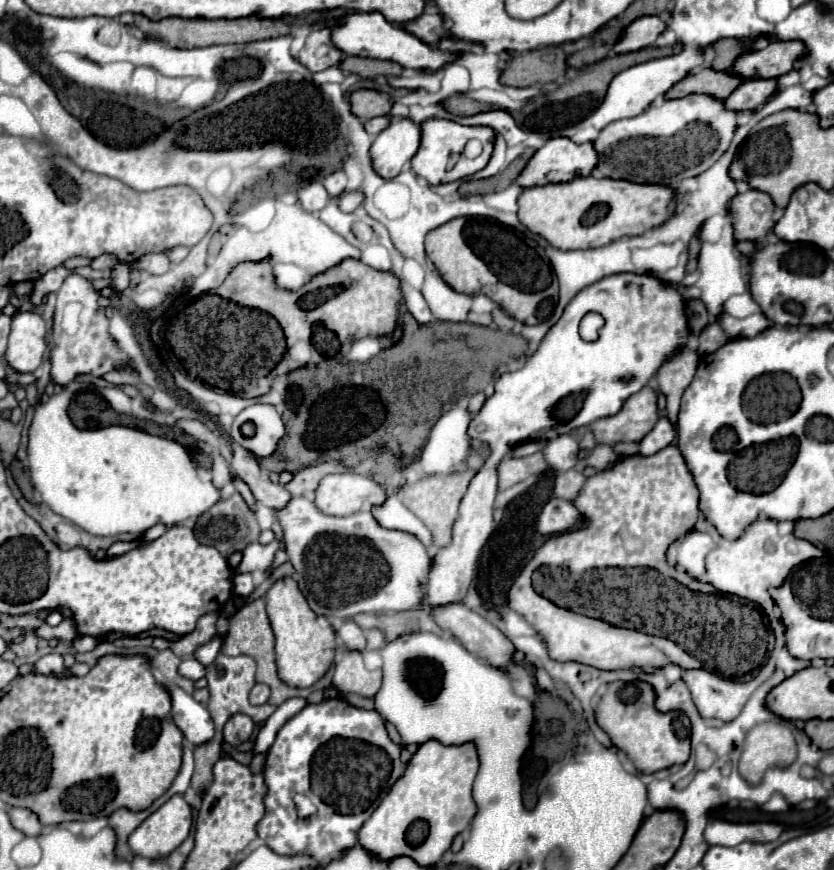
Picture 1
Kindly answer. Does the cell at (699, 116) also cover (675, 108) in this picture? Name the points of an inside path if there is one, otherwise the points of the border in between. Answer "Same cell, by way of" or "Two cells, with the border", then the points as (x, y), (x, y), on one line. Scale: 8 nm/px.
Same cell, by way of (702, 111)

